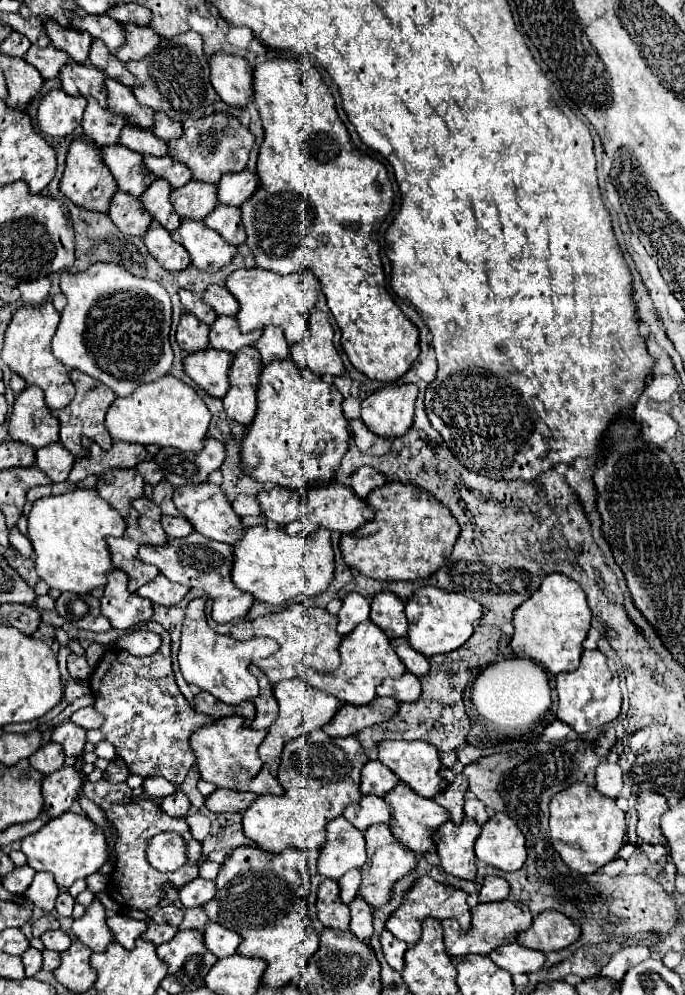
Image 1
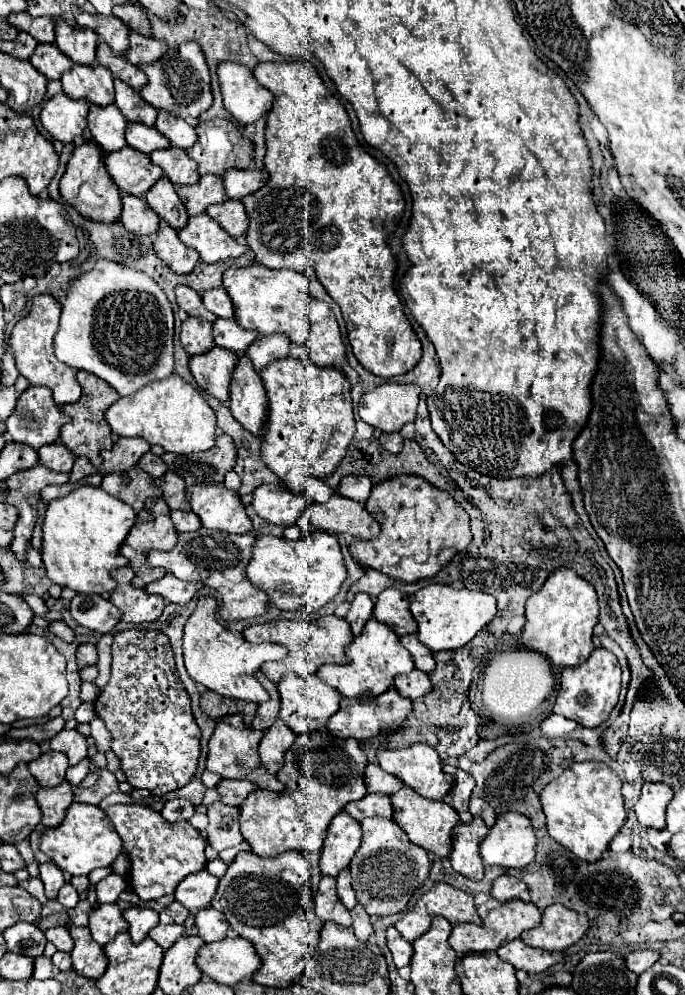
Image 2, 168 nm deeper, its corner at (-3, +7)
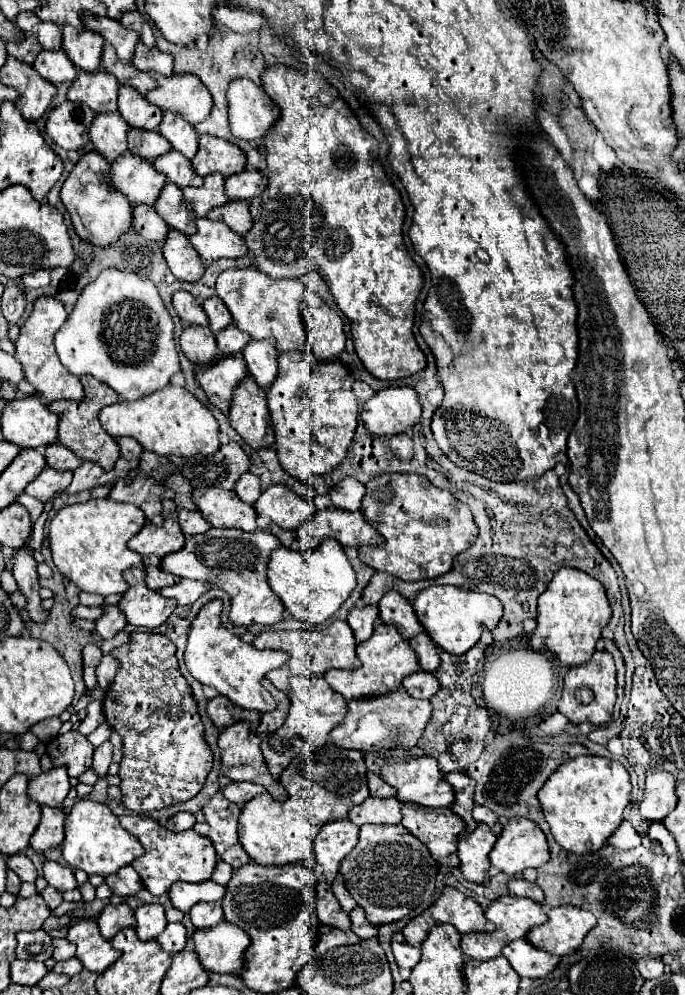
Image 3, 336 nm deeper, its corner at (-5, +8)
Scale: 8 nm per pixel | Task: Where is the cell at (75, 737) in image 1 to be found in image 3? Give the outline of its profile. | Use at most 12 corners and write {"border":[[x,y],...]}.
{"border":[[78,731],[46,747],[54,767],[80,777],[92,767],[92,743]]}

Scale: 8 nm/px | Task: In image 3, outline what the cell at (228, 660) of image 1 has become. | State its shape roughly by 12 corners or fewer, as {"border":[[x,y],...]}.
{"border":[[222,601],[190,627],[184,663],[242,709],[274,711],[262,687],[288,653],[220,625]]}

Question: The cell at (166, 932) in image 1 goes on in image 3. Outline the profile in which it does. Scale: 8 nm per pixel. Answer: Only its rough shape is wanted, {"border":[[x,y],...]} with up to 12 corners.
{"border":[[168,923],[158,943],[170,955],[186,945],[182,923]]}

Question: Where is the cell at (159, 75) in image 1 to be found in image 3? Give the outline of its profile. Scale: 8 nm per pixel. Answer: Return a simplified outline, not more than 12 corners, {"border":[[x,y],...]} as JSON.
{"border":[[150,73],[158,89],[146,99],[188,123],[212,111],[210,91],[196,75]]}

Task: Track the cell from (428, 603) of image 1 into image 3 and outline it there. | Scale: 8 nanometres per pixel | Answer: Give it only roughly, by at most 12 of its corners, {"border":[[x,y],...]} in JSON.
{"border":[[444,585],[420,591],[418,621],[438,647],[462,655],[492,631],[494,595]]}

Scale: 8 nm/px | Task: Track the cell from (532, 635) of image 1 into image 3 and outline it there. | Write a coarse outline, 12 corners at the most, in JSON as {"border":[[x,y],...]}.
{"border":[[560,569],[538,597],[534,649],[590,661],[612,617],[606,589]]}

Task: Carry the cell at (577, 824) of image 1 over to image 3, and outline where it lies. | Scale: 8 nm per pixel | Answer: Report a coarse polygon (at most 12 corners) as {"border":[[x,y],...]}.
{"border":[[564,761],[536,797],[556,843],[598,851],[622,823],[630,775]]}

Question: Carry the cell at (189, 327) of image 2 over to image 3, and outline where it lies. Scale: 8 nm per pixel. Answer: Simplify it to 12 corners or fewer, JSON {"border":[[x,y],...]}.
{"border":[[186,327],[182,353],[196,365],[218,359],[208,327]]}

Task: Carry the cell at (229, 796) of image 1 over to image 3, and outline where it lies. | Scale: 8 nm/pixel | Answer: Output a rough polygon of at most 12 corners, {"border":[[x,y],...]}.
{"border":[[230,783],[222,789],[228,801],[242,807],[266,789],[256,783]]}

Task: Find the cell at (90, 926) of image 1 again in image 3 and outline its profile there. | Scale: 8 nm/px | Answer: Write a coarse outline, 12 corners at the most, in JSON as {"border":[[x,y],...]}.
{"border":[[108,903],[98,917],[102,937],[136,927],[126,903]]}

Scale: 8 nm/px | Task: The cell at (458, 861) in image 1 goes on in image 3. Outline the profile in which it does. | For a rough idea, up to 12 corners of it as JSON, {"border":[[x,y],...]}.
{"border":[[480,823],[458,841],[460,871],[472,883],[488,879],[496,835]]}

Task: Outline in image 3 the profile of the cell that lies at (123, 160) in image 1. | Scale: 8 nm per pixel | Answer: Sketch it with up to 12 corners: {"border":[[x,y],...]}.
{"border":[[130,151],[110,177],[132,205],[154,205],[166,185],[150,161]]}

